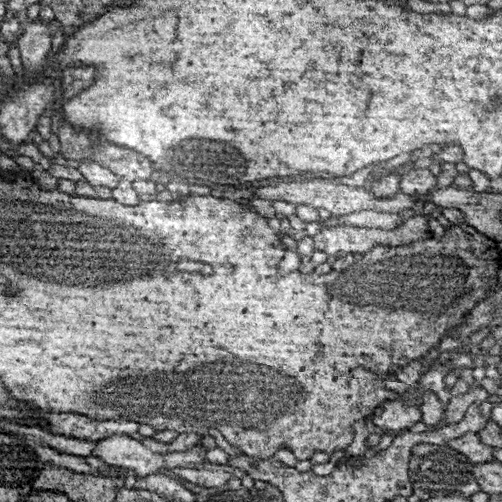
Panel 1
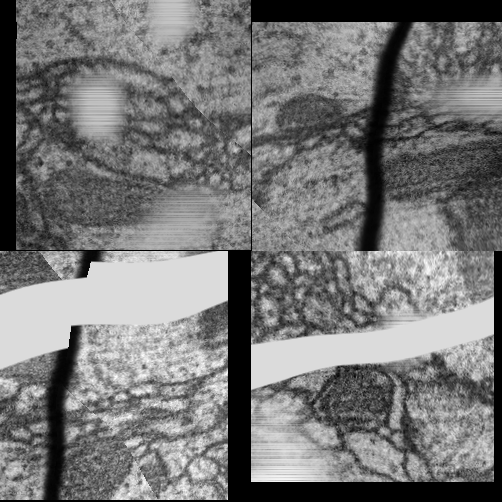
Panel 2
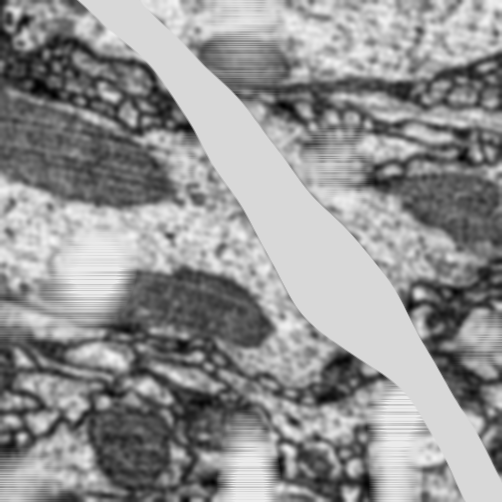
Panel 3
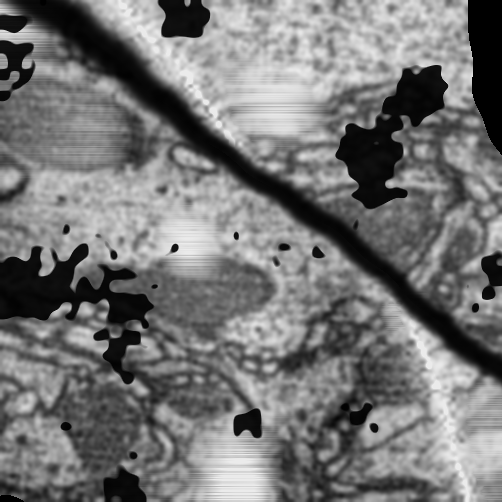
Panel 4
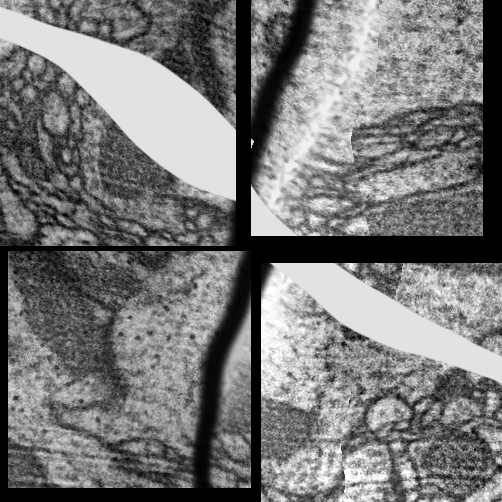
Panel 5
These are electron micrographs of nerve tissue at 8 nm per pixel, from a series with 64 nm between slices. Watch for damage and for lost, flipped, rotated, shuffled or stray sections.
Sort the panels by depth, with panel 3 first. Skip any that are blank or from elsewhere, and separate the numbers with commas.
3, 1, 4, 2, 5

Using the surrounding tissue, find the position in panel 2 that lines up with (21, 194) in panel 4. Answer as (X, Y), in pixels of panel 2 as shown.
(464, 229)

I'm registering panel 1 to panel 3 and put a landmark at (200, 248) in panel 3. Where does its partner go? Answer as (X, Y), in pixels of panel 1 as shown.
(171, 321)

